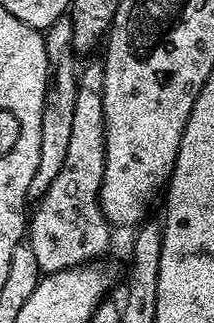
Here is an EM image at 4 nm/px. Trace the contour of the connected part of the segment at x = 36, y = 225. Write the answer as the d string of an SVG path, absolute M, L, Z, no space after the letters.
M104 64L89 65L80 70L75 103L75 127L71 127L71 144L67 147L67 159L63 169L55 175L55 183L47 187L41 197L36 198L31 216L27 221L27 244L35 251L35 259L45 273L55 273L58 269L74 269L77 265L96 262L109 249L109 232L111 226L106 221L99 194L103 183L103 167L105 166L105 108L101 98Z

